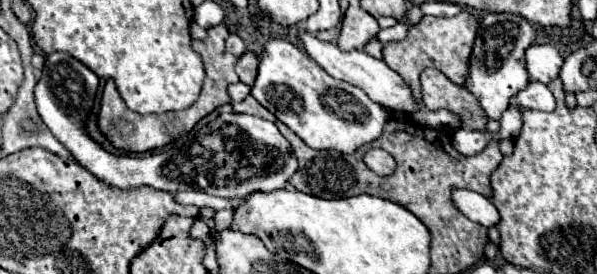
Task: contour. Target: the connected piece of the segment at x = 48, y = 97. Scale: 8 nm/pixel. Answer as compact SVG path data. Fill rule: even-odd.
M51 53L45 59L43 75L35 87L35 105L37 105L41 119L51 129L51 133L71 151L71 155L83 167L87 167L87 171L91 171L95 177L99 177L105 183L117 185L121 189L149 185L153 189L161 189L161 191L169 191L169 193L181 191L181 189L183 191L203 191L203 193L209 193L215 197L233 199L233 197L247 197L247 195L251 195L251 191L285 189L289 177L297 171L297 159L291 151L291 145L279 133L275 123L265 121L261 117L239 115L239 113L229 113L229 117L217 117L215 121L211 121L211 125L205 125L197 131L197 139L193 143L183 145L181 149L173 147L173 149L165 149L161 153L153 153L147 157L145 155L139 155L139 157L111 155L101 145L91 141L83 131L83 113L85 113L85 107L93 107L97 87L99 87L99 77L89 67L85 67L83 63L79 63L77 59L73 59L67 53Z

